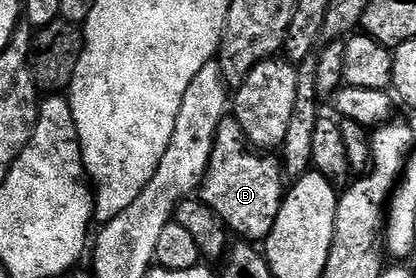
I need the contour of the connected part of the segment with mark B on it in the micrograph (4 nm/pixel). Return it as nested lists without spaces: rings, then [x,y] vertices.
[[[237,118],[222,119],[199,197],[225,220],[230,232],[245,241],[264,241],[275,225],[275,217],[279,217],[286,190],[287,176],[282,160],[276,154],[252,146]]]

